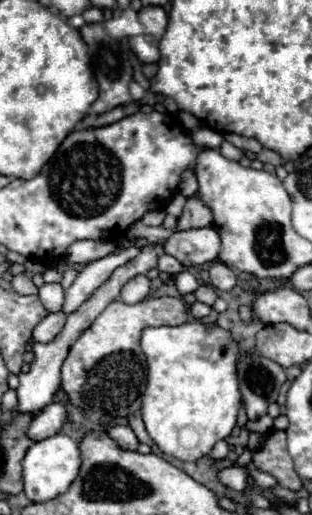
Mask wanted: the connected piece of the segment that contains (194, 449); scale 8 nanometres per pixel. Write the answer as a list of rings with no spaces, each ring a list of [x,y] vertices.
[[[186,322],[182,326],[160,326],[146,328],[142,332],[142,352],[148,362],[148,384],[142,398],[142,420],[148,436],[160,448],[160,452],[174,456],[184,462],[196,462],[206,456],[218,440],[230,436],[236,426],[236,414],[240,410],[240,390],[236,376],[236,360],[240,346],[232,336],[218,328],[200,322]]]

